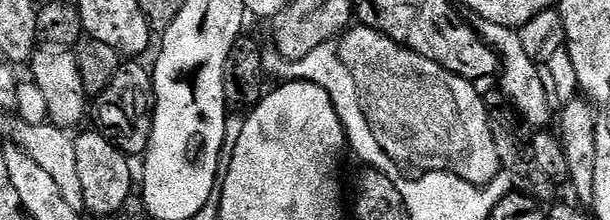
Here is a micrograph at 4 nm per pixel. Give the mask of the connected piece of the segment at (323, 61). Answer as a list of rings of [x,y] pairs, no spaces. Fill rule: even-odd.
[[[329,43],[322,47],[314,47],[306,59],[291,62],[287,66],[287,76],[293,81],[309,81],[318,87],[322,87],[330,95],[334,107],[340,116],[340,122],[344,124],[344,135],[346,145],[349,150],[356,152],[356,157],[362,164],[368,165],[369,170],[385,173],[390,178],[395,178],[398,173],[398,166],[386,151],[382,151],[382,143],[374,137],[372,125],[368,121],[368,114],[364,107],[364,102],[360,99],[360,92],[354,83],[354,75],[346,67],[346,63],[340,58],[339,48],[335,44]]]

